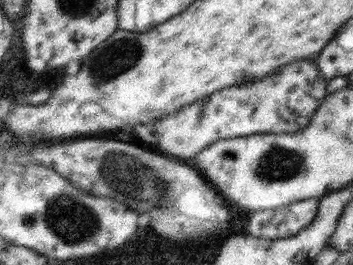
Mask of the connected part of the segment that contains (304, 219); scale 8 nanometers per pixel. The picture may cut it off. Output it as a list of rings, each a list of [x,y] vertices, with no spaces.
[[[316,198],[295,201],[285,206],[249,213],[246,232],[254,237],[280,239],[301,232],[317,214]]]

